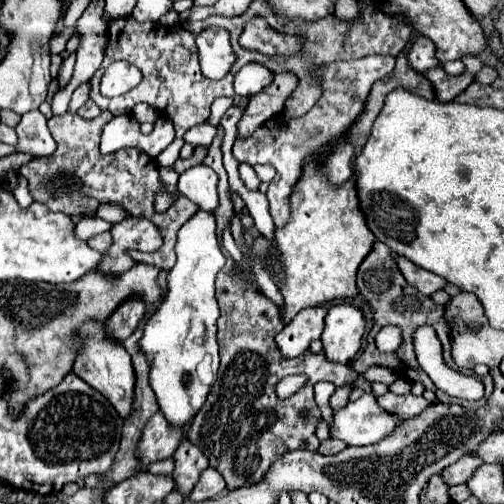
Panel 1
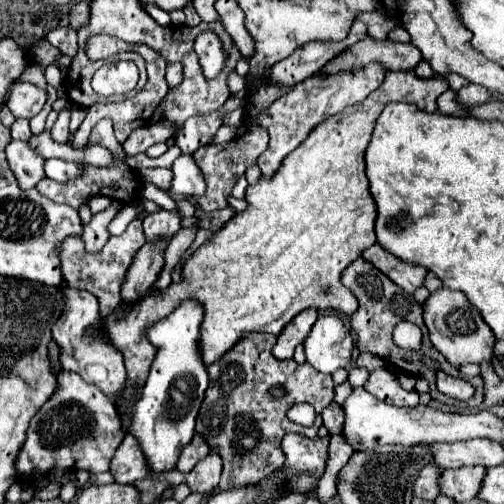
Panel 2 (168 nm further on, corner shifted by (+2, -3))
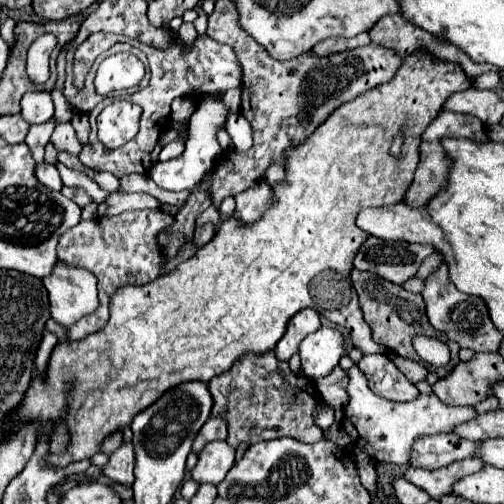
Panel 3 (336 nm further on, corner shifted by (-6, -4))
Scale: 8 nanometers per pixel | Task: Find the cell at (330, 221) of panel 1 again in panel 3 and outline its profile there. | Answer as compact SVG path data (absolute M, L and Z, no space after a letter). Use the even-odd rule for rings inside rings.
M422 51L408 55L392 81L344 103L328 115L328 119L304 143L286 151L286 179L270 185L272 207L266 209L262 219L244 225L240 217L230 215L222 221L214 239L174 271L140 287L120 287L110 305L110 321L104 329L80 341L58 343L48 361L46 379L40 381L34 377L24 403L16 411L16 421L20 423L30 419L44 423L48 417L54 421L64 417L68 421L72 435L70 449L64 455L50 455L50 463L66 467L72 461L90 459L98 453L102 437L118 427L130 425L138 411L152 405L164 391L172 389L172 385L194 379L208 383L214 375L224 373L240 355L272 349L282 339L286 323L306 307L312 307L332 323L346 327L354 339L354 347L364 355L388 355L390 351L386 347L374 343L350 281L356 251L370 237L356 225L356 215L366 207L386 207L404 201L418 165L422 133L436 119L444 101L452 93L464 89L470 89L470 79L458 63L434 61ZM398 131L404 131L406 141L402 157L394 159L388 149ZM338 273L342 277L338 277ZM66 383L74 383L70 393L66 393Z

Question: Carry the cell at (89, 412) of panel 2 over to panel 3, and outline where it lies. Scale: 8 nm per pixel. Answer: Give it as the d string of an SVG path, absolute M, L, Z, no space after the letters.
M116 429L112 431L112 435L108 435L102 443L100 443L100 453L106 453L106 455L112 455L120 445L124 443L124 437L122 437L122 429Z

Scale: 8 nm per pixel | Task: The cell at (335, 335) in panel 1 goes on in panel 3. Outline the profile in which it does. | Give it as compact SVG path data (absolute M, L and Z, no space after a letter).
M320 327L300 343L302 371L310 379L326 377L344 355L344 335L332 327Z

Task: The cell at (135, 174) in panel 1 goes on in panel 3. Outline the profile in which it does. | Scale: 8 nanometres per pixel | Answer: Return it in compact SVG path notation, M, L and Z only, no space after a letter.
M118 99L104 107L98 115L98 139L106 147L122 147L138 133L138 119L142 109L126 99Z

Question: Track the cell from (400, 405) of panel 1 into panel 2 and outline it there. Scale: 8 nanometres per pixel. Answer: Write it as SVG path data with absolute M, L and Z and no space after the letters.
M386 368L372 370L364 388L386 404L394 404L394 406L416 406L418 404L418 392L404 390L398 378Z

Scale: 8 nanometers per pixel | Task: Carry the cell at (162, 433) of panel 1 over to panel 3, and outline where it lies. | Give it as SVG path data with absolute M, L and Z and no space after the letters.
M124 443L118 451L114 451L110 455L110 461L102 469L102 473L106 477L110 477L112 481L132 485L134 483L134 463L136 463L134 445L132 443Z

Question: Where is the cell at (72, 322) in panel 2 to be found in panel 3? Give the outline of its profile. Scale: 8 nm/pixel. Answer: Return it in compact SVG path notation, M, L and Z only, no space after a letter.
M56 263L56 271L44 279L50 293L50 313L62 327L74 325L80 317L98 309L96 277L90 271Z

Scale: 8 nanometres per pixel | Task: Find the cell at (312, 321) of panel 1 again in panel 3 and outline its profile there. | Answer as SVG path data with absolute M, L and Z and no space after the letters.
M304 309L302 313L296 313L288 321L288 329L286 329L284 337L274 347L276 359L288 361L292 355L298 353L298 347L300 347L302 339L306 335L310 335L312 331L318 331L318 329L320 329L320 315L318 315L316 309Z

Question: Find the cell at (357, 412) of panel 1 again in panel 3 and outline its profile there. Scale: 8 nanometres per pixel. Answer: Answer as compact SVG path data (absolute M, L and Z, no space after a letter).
M356 365L348 371L348 377L350 377L350 383L348 383L350 403L344 409L344 431L374 461L410 465L412 447L420 437L452 433L454 427L458 427L460 423L468 423L478 415L474 407L446 405L434 393L420 395L420 399L414 399L412 403L396 403L396 401L382 399L368 389L368 381L364 379L364 373Z

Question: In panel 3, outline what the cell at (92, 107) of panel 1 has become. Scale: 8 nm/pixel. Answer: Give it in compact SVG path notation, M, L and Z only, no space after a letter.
M76 111L76 113L74 113L74 117L72 117L72 125L74 125L74 131L76 131L78 141L84 145L84 143L88 141L88 133L90 133L88 113L80 113L80 111Z

